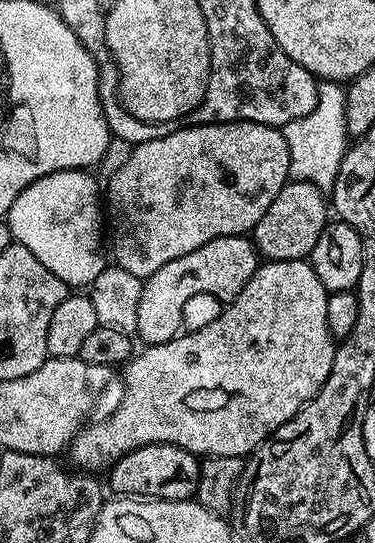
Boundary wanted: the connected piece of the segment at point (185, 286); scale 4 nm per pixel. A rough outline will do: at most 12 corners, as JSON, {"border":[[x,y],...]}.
{"border":[[248,235],[214,239],[143,278],[137,338],[181,332],[195,297],[232,301],[254,275]]}

